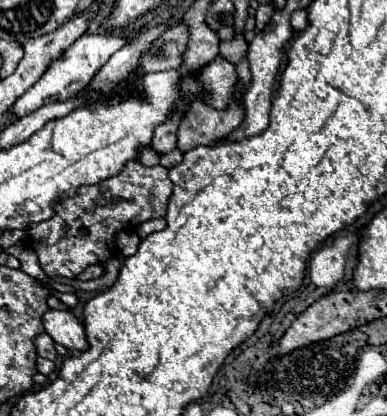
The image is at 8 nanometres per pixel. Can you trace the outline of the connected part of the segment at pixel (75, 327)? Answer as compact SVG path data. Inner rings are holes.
M48 310L44 314L44 328L54 338L54 342L62 346L78 352L88 350L84 324L80 324L74 314L62 310Z

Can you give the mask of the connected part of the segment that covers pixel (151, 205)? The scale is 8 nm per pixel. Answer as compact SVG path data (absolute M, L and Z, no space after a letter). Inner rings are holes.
M128 162L122 174L108 178L98 186L82 186L76 196L58 202L54 218L28 226L26 232L40 258L42 270L48 276L76 278L88 266L104 264L112 258L112 244L120 230L134 230L146 220L162 218L166 214L170 194L172 182L166 168L146 168L140 162Z

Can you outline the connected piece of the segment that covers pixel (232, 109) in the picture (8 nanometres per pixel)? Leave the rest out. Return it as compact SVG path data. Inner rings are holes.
M232 98L228 110L214 110L204 102L192 102L188 114L178 126L178 150L186 152L194 146L214 146L240 126L244 118L242 104Z

